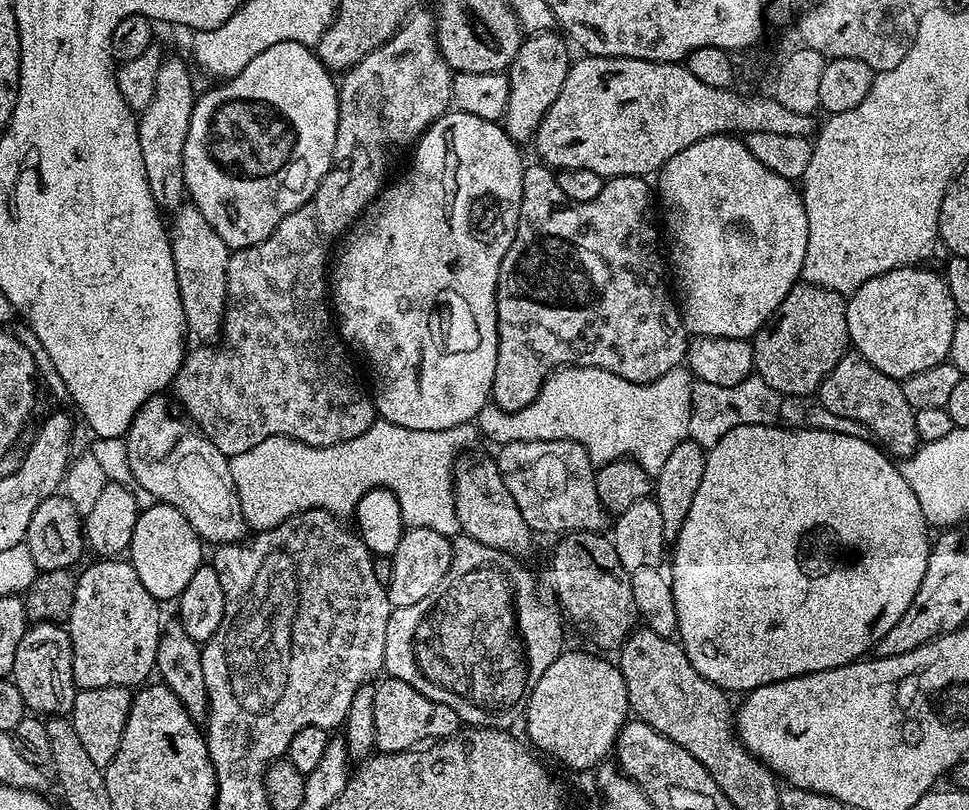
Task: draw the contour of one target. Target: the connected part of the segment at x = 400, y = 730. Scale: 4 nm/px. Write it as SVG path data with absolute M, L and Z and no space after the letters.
M384 678L380 685L375 685L374 698L374 734L376 735L375 751L407 752L415 749L416 744L427 742L443 742L449 736L461 731L462 721L450 706L442 706L442 702L434 702L426 698L426 694L418 694L414 686L406 686L406 682Z

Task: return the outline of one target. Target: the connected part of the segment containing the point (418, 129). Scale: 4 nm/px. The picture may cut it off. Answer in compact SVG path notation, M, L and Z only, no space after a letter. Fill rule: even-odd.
M424 6L417 8L386 43L378 46L378 50L366 54L366 58L362 58L362 62L358 62L354 67L347 69L343 73L344 81L341 79L338 84L340 97L338 98L338 134L336 135L334 154L332 155L334 166L324 175L315 194L301 208L286 214L286 218L282 218L282 222L278 222L278 226L274 230L274 234L270 234L270 238L266 238L249 248L237 248L231 253L229 265L226 268L228 307L224 310L222 339L211 346L196 346L200 348L194 349L193 352L191 349L185 355L184 361L180 363L176 379L170 385L170 392L174 400L174 395L176 395L177 401L175 400L175 403L177 405L180 403L184 407L182 409L183 415L195 425L207 440L214 442L214 446L218 446L218 450L222 450L224 456L229 458L237 456L246 450L250 450L250 446L258 446L258 442L266 442L266 438L274 438L275 436L288 436L292 440L309 444L315 448L334 446L342 442L350 442L350 438L358 438L358 434L366 434L366 430L370 430L370 426L375 424L378 419L375 403L365 389L364 392L360 389L360 380L356 377L356 372L352 369L351 362L348 361L348 356L350 357L349 349L334 327L334 316L330 311L330 284L326 279L326 269L329 267L330 253L333 251L334 245L356 223L357 216L376 199L380 189L385 187L386 179L384 180L384 175L388 172L388 159L391 158L392 151L395 148L406 147L405 149L407 149L409 146L415 145L416 141L420 139L420 135L438 117L449 111L452 104L452 78L454 73L442 58L440 47L436 41L436 17L429 9L427 12L426 8Z

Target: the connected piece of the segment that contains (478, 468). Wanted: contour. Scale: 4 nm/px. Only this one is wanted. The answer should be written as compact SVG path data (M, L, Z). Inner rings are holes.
M491 455L467 456L457 463L452 482L461 533L482 542L482 546L490 546L517 558L523 557L523 552L532 544L534 533L526 526L522 510L514 506L514 498L510 490L506 490L506 482L502 482L495 459Z

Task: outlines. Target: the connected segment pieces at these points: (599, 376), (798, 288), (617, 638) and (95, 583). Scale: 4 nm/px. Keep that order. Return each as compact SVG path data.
M681 366L678 368L671 368L666 374L662 374L662 378L658 378L649 384L635 384L626 378L618 378L618 374L610 374L610 370L602 370L601 368L557 368L547 380L544 385L540 387L540 393L528 406L518 410L517 412L504 412L501 408L489 406L478 413L474 424L478 429L479 435L484 436L488 440L493 440L496 446L501 444L509 444L510 442L538 442L539 440L573 440L578 442L588 452L588 457L592 459L593 465L599 466L601 464L609 464L615 460L623 460L625 458L634 461L638 466L642 466L642 470L646 470L646 474L650 477L656 477L662 470L662 466L666 462L666 458L670 458L674 446L678 446L678 442L689 439L688 427L690 426L690 412L691 412L691 390L694 383L694 377L687 367Z
M807 282L795 284L790 294L782 298L782 306L778 306L775 314L751 337L755 375L781 397L808 396L811 392L813 395L826 374L830 374L849 351L847 309L841 293Z
M570 532L557 540L560 541L548 560L548 580L560 603L559 611L569 625L572 623L576 627L578 635L585 636L593 644L593 649L604 654L615 653L638 624L634 590L630 590L632 574L618 562L618 554L607 535Z
M100 558L76 578L74 606L66 621L77 689L140 686L153 675L162 631L161 605L124 558Z

